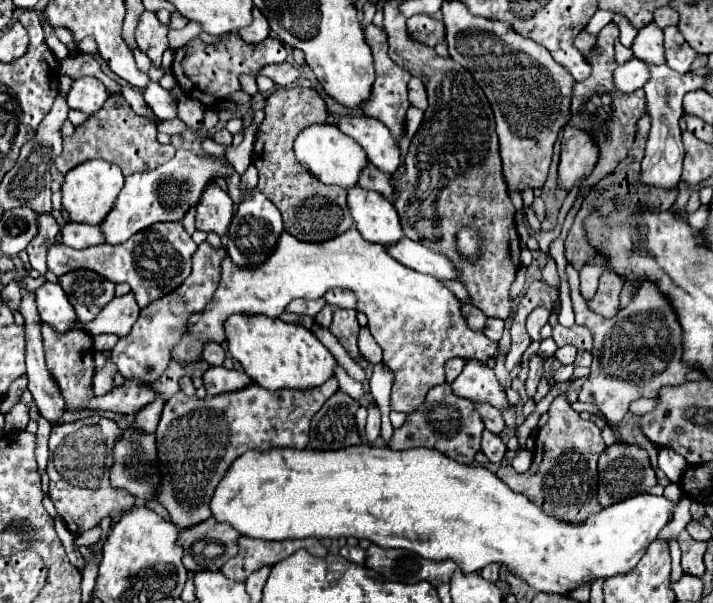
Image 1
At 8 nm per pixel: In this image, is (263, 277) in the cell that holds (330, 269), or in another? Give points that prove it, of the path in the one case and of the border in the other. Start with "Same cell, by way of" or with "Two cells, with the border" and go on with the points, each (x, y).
Same cell, by way of (331, 271)

